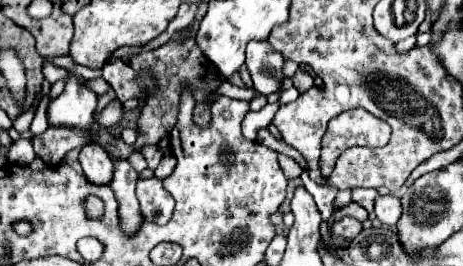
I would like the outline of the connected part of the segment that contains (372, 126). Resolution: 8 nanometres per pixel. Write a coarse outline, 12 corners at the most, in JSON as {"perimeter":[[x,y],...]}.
{"perimeter":[[362,108],[330,120],[320,169],[328,179],[352,146],[383,147],[386,121]]}

